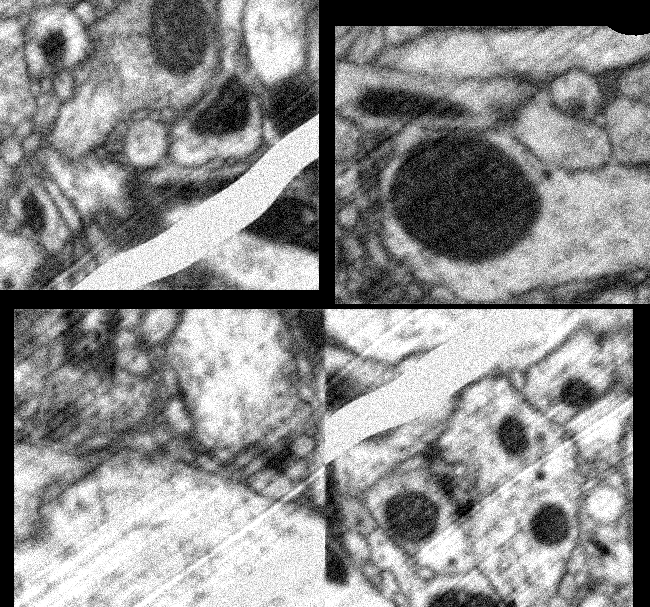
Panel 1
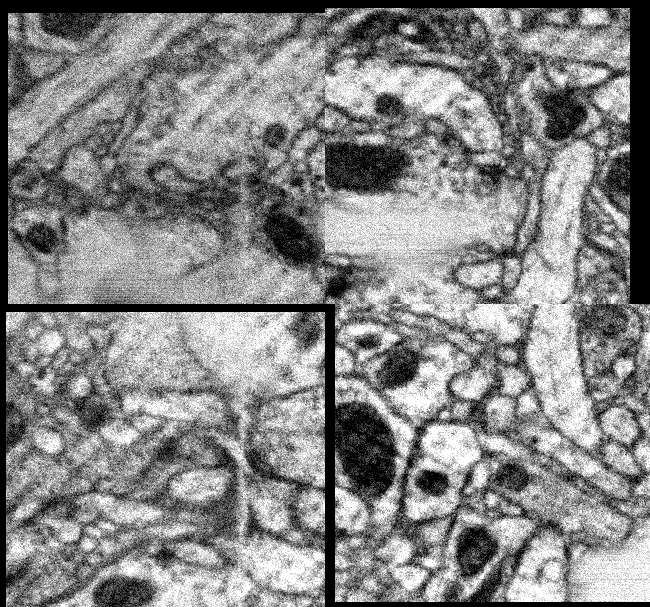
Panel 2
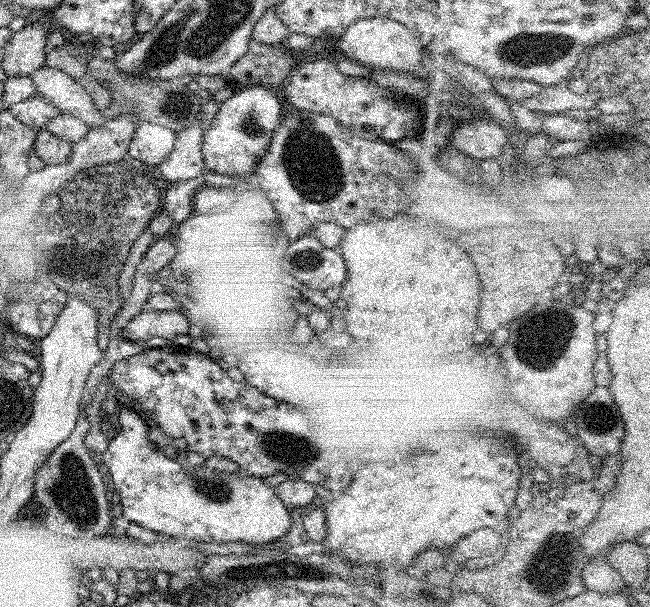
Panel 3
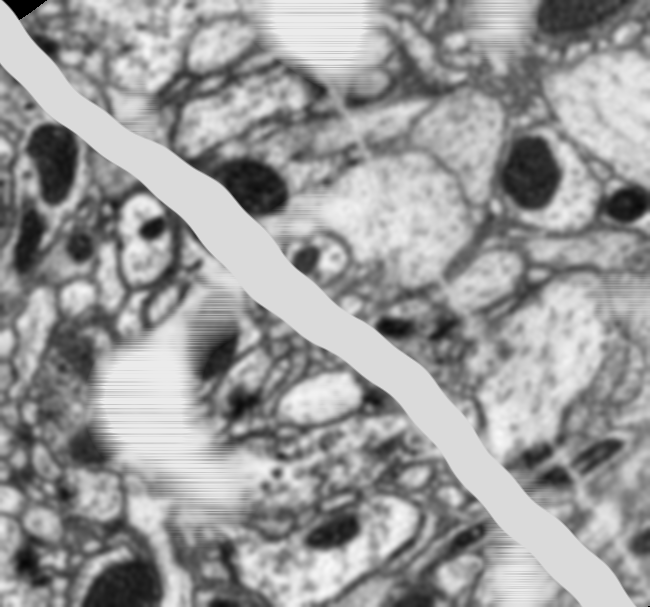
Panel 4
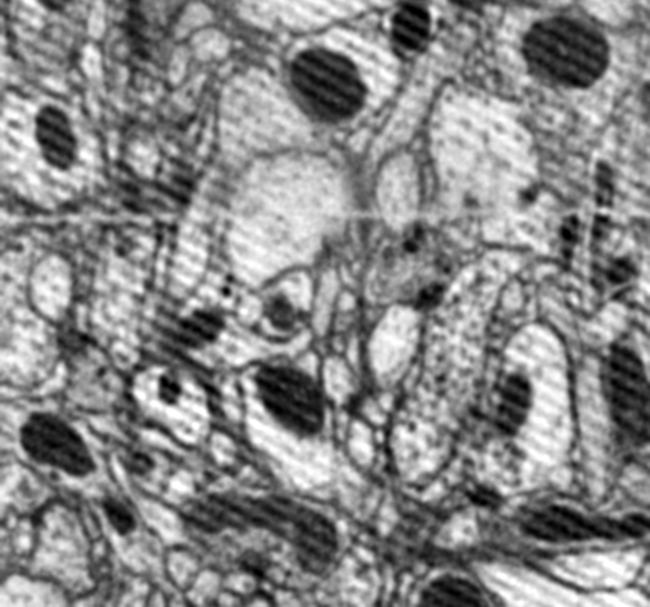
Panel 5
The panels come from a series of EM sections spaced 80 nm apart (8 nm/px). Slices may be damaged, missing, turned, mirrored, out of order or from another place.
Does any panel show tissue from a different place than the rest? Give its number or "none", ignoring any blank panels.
1

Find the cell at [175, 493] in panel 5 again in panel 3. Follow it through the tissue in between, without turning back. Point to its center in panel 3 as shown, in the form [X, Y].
[150, 143]

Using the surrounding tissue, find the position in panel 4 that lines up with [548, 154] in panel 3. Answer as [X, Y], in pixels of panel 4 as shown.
[427, 24]

